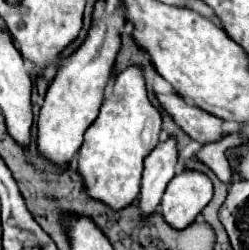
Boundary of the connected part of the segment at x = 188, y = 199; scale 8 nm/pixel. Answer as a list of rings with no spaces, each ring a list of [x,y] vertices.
[[[182,171],[176,175],[160,203],[160,215],[172,229],[192,225],[212,199],[212,183],[204,173]]]

